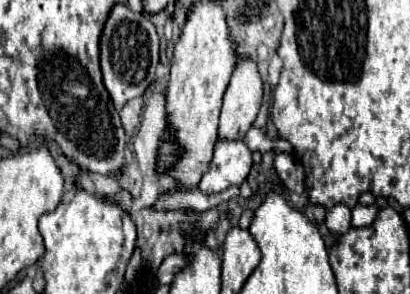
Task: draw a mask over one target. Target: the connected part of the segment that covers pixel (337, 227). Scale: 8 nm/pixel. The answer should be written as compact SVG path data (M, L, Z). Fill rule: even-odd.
M338 204L336 208L332 208L332 212L326 214L326 226L334 236L346 234L350 230L350 210Z

